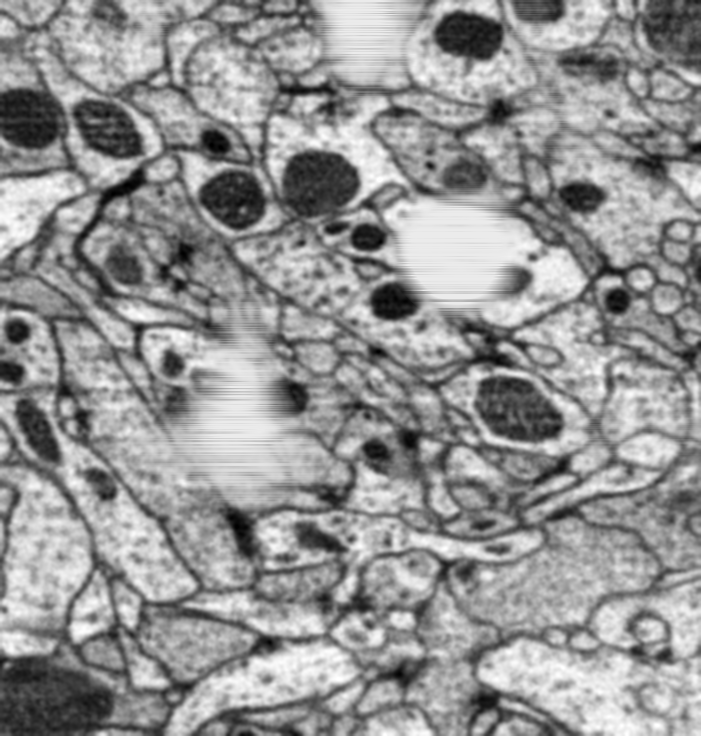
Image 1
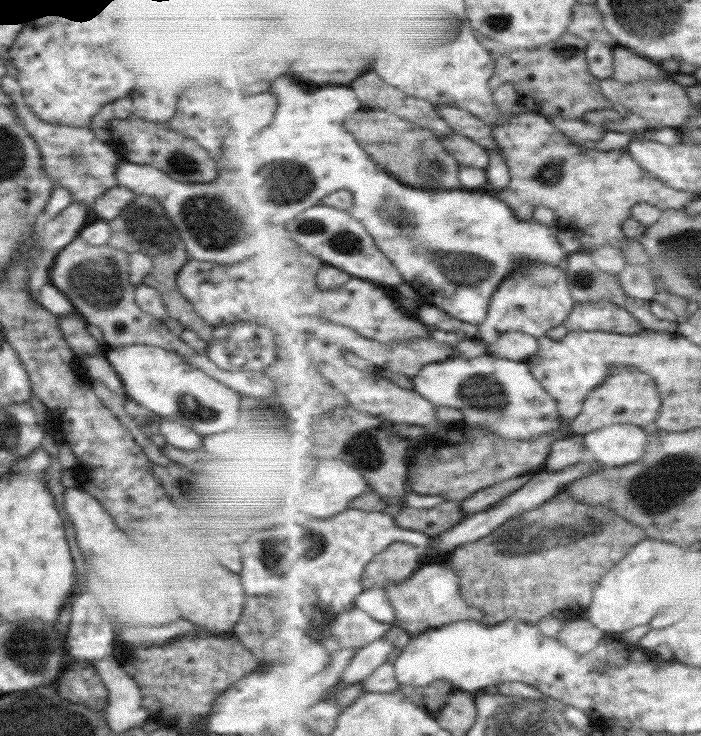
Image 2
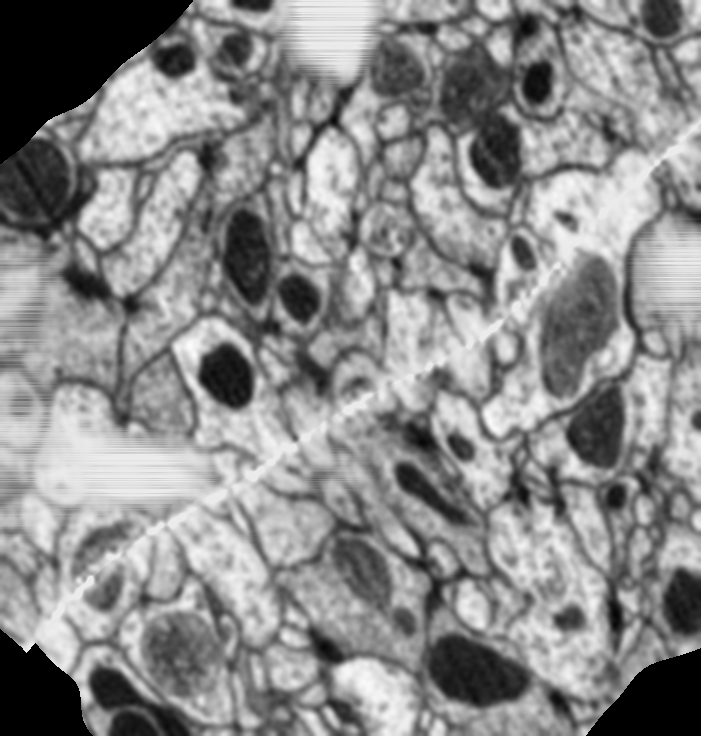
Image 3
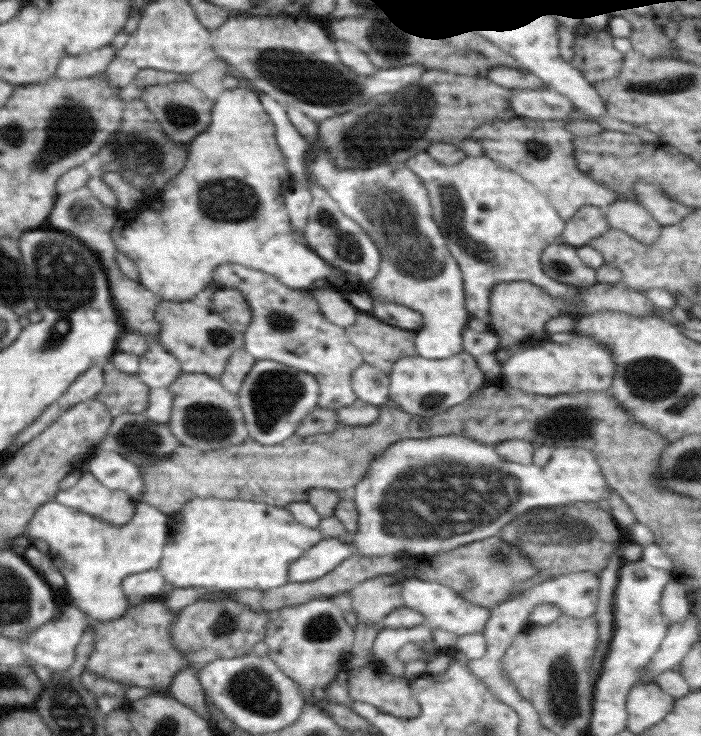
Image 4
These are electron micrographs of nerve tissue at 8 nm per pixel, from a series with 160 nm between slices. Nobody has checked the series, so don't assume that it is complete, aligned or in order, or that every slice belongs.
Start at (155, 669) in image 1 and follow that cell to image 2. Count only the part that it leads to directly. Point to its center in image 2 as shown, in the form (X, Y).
(125, 711)

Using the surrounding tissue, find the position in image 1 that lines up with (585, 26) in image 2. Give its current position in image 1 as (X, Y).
(626, 40)

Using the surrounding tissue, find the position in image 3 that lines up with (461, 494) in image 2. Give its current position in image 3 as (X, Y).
(366, 490)

